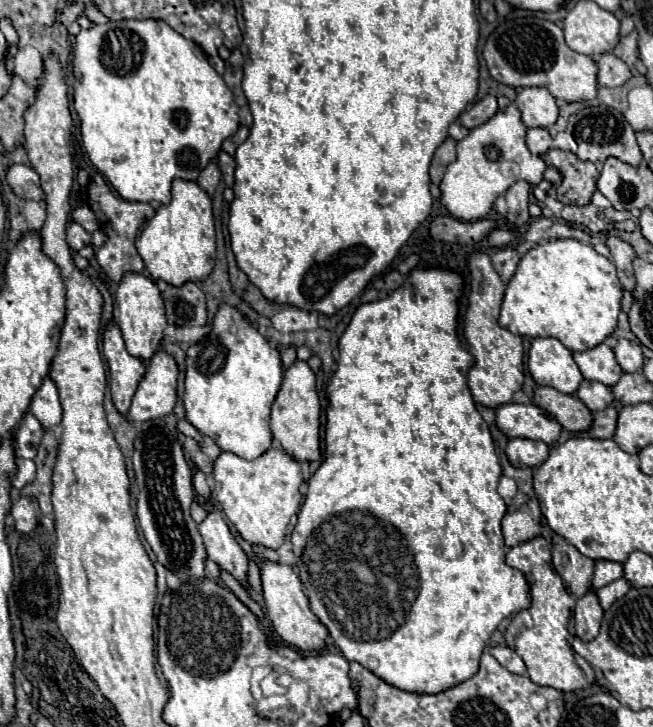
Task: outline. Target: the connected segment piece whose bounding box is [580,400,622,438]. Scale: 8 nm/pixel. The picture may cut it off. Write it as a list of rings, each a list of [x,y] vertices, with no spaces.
[[[614,400],[608,408],[594,412],[594,424],[592,424],[590,432],[584,432],[584,434],[580,434],[580,436],[590,436],[590,438],[614,438],[620,406],[622,406],[622,404],[620,404],[618,400]]]

